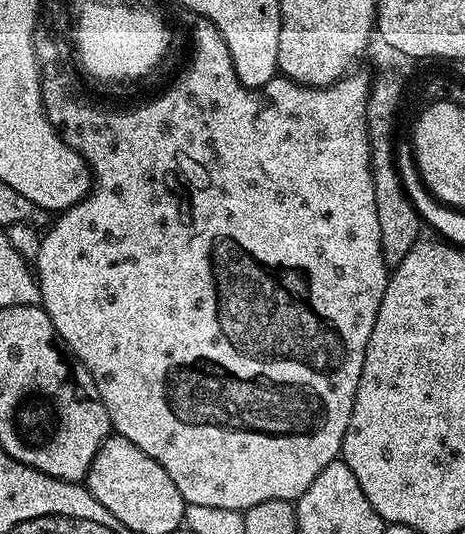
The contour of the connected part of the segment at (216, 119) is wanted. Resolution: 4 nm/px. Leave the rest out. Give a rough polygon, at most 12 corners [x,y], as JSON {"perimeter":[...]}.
{"perimeter":[[223,34],[89,195],[44,308],[186,504],[341,455],[390,267],[370,77]]}

